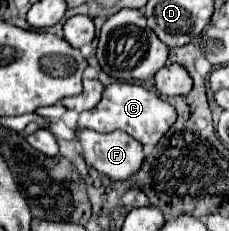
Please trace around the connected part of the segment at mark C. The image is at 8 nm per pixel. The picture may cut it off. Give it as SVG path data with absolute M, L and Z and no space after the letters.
M112 83L112 85L108 85L104 89L104 97L96 105L96 109L84 111L78 117L80 127L88 127L88 129L94 129L100 133L120 129L120 131L126 131L132 137L136 137L136 141L140 141L144 147L156 145L174 121L176 121L176 111L170 103L162 101L156 93L146 91L144 87L134 85L134 83Z

